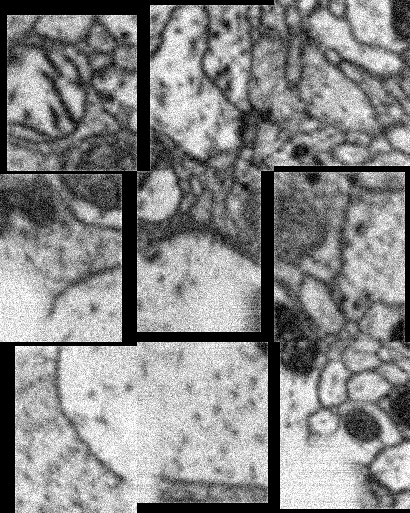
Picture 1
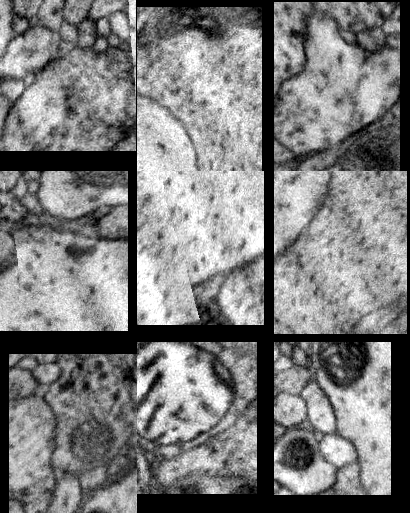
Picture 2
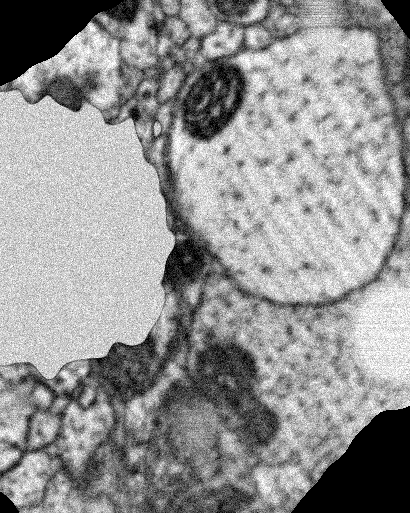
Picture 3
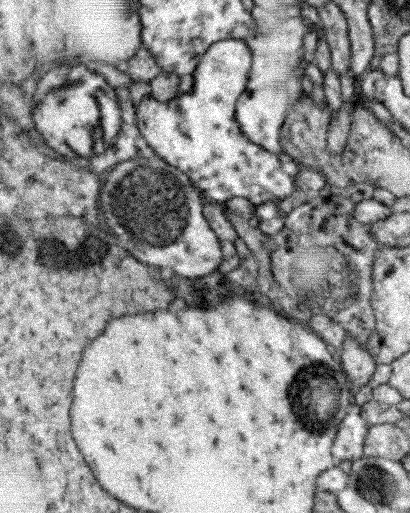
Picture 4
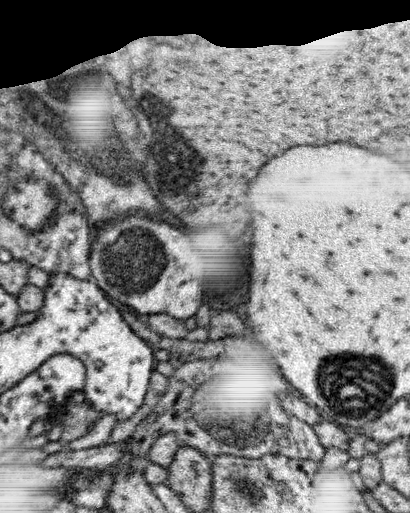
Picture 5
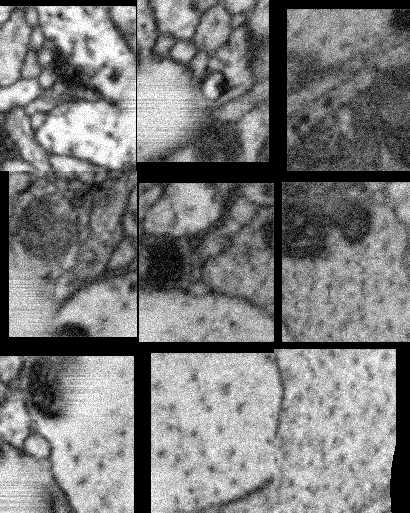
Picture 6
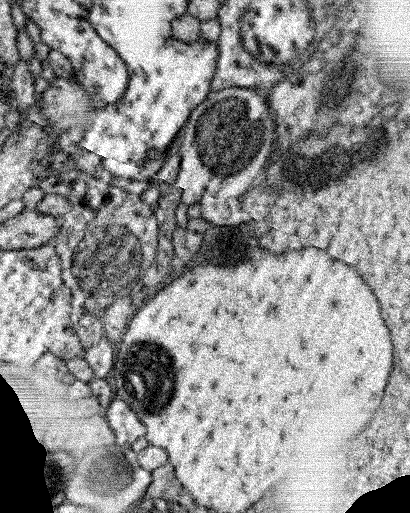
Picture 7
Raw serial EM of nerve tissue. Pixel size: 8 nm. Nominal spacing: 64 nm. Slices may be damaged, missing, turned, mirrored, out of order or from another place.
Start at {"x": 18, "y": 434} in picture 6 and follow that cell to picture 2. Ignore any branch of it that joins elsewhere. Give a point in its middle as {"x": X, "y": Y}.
{"x": 321, "y": 414}

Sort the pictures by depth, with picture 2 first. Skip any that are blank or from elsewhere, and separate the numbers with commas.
2, 1, 4, 7, 5, 3, 6

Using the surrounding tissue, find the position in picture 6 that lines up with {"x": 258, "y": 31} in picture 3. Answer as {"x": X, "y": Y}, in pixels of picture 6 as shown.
{"x": 36, "y": 450}

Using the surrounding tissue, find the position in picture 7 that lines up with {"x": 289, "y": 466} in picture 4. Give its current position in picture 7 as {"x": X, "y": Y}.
{"x": 192, "y": 431}

